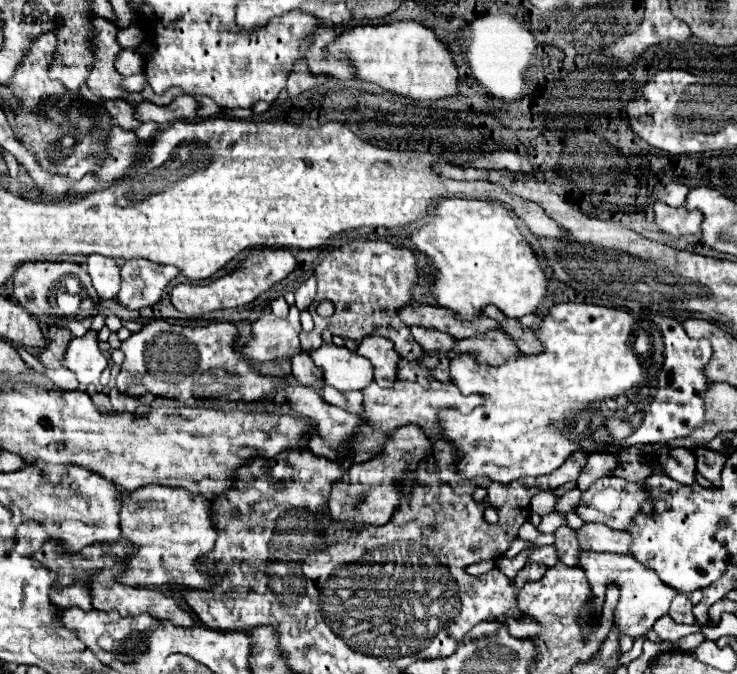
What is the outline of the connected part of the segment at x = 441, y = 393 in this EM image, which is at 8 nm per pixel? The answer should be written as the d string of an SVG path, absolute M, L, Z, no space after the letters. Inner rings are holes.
M401 360L401 362L405 364L399 364L399 376L395 386L381 388L379 384L371 384L363 390L363 406L365 406L363 418L375 430L393 430L405 424L417 424L427 432L429 438L431 434L439 436L441 428L437 426L437 412L441 412L443 408L455 408L463 414L469 414L473 408L477 408L485 400L481 394L463 396L455 384L443 384L435 380L431 376L431 370L425 366L425 362L421 364L409 364L407 360ZM421 374L427 378L427 386L421 386L419 382Z

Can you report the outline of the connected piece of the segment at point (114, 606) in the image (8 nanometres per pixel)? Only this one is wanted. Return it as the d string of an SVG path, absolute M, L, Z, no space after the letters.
M99 572L91 582L91 596L93 596L93 608L101 612L119 612L121 616L139 616L141 612L149 612L153 616L159 616L161 620L169 620L179 626L195 626L193 616L179 606L175 598L165 596L163 592L153 592L139 586L127 586L115 580L115 576L109 576L105 572Z

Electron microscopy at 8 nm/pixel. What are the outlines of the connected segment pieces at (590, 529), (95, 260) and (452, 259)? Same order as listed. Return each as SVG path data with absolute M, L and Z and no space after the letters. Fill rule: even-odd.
M585 524L579 532L579 544L591 552L611 552L611 554L629 554L633 536L629 532L617 532L603 524Z
M91 254L87 258L87 270L99 298L111 300L117 296L119 286L121 286L121 268L117 266L113 258Z
M445 198L435 210L435 220L419 228L411 240L437 268L433 294L439 304L469 322L475 322L489 304L495 304L509 318L521 318L535 314L545 300L549 286L547 274L503 204Z

